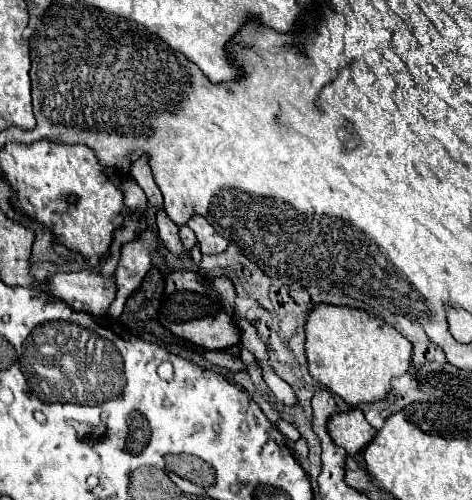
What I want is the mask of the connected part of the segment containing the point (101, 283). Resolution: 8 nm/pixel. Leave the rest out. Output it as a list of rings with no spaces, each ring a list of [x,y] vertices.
[[[95,271],[55,273],[47,279],[47,289],[53,297],[61,299],[75,311],[91,315],[105,315],[115,299],[113,277],[103,277]]]

